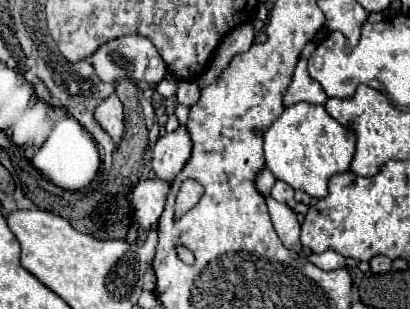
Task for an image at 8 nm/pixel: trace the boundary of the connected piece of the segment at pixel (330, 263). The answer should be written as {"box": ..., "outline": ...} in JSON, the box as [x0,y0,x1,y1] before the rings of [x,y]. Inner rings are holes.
{"box":[307,250,345,270],"outline":[[[325,250],[321,254],[309,254],[307,256],[315,266],[319,266],[321,270],[337,270],[337,268],[345,268],[345,258],[335,252],[335,250]]]}

